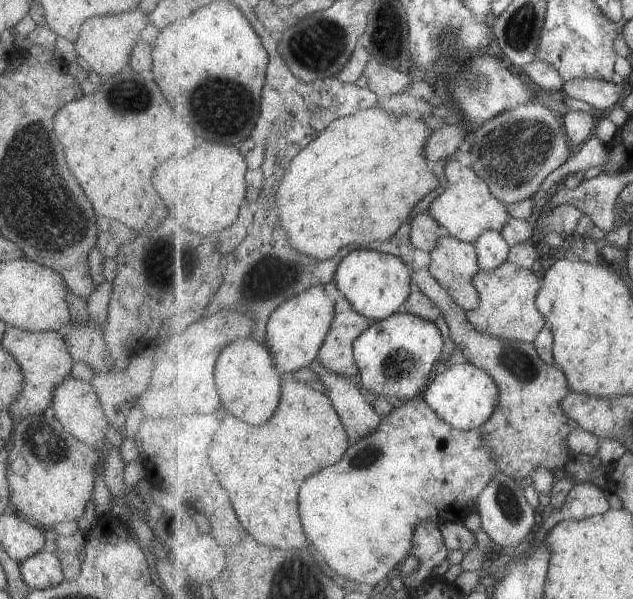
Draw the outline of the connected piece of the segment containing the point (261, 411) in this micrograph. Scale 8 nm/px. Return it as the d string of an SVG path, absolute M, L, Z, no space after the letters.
M253 337L236 339L221 351L215 365L215 377L217 377L217 387L219 387L221 401L223 401L225 409L231 411L233 415L237 415L239 419L247 421L247 423L265 425L275 415L277 407L280 407L282 386L285 378L277 369L273 355L266 345L258 343Z

